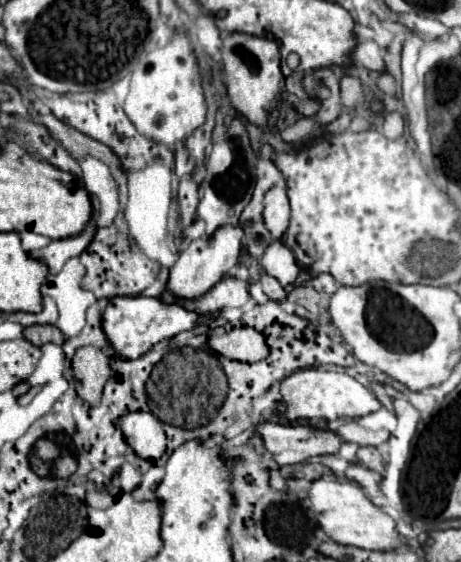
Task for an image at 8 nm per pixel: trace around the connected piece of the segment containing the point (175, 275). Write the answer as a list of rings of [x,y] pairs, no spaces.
[[[220,226],[212,236],[202,236],[190,242],[190,246],[178,256],[178,262],[170,272],[170,292],[180,298],[196,298],[206,294],[238,262],[242,252],[242,240],[244,230],[240,226]]]

